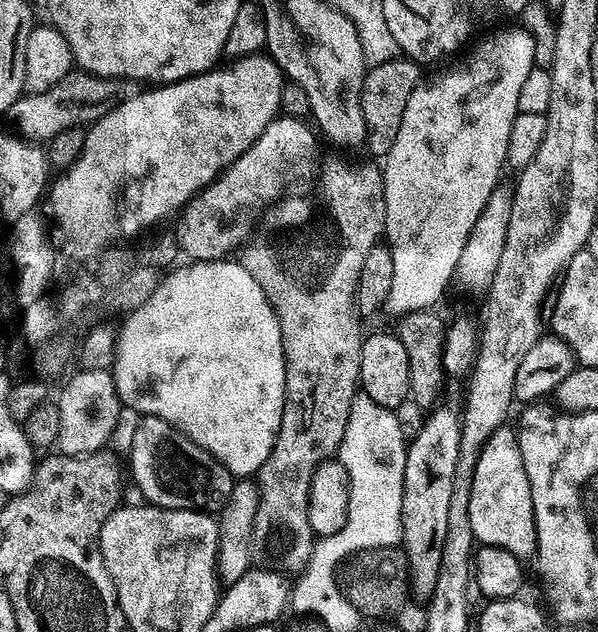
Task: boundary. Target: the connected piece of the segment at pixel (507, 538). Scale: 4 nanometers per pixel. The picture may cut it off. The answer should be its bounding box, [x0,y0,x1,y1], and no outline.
[470,427,536,558]

